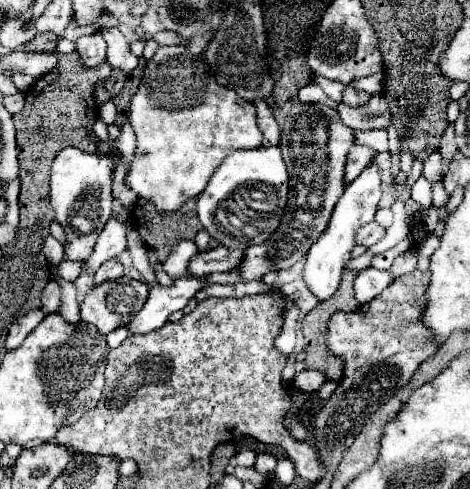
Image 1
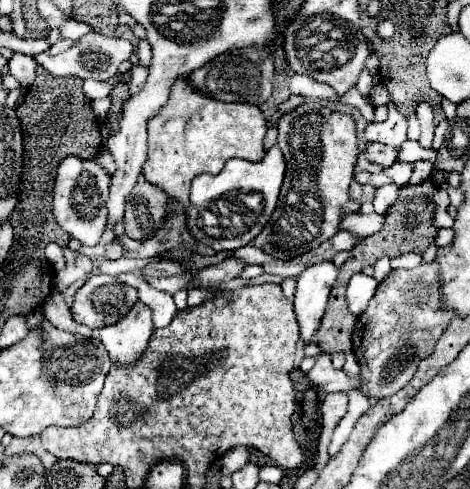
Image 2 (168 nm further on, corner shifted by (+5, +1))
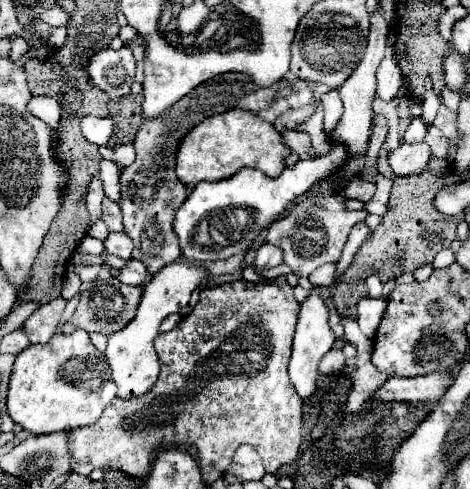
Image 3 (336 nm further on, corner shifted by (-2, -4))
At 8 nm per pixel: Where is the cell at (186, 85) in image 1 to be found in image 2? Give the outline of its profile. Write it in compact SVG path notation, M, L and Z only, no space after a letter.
M190 77L176 79L176 83L170 87L170 97L168 103L160 109L156 117L148 121L148 159L142 167L142 175L146 177L148 183L160 187L170 199L176 199L184 208L184 215L187 218L188 191L190 191L190 181L200 175L200 173L220 173L224 163L230 157L242 157L248 161L260 161L264 157L264 147L262 139L266 135L266 119L262 111L256 105L248 103L222 103L212 97L200 95L196 87L192 87Z

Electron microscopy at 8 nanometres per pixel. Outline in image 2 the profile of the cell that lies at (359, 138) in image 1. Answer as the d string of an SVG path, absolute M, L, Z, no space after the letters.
M392 105L392 117L388 117L382 123L378 123L378 121L368 123L364 129L364 139L378 141L378 143L384 143L384 145L398 149L406 141L406 129L408 129L406 119Z

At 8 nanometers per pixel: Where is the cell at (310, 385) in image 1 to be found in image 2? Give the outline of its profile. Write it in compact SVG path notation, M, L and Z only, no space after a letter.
M318 355L316 357L316 365L308 371L308 379L322 387L326 393L332 391L348 391L350 387L360 387L360 377L348 377L342 369L334 369L332 361L328 355Z

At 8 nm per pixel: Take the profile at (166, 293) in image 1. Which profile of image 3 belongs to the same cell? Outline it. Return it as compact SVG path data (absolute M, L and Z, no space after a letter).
M263 244L259 250L257 250L257 258L255 262L257 266L261 268L273 268L273 266L279 266L283 264L283 250L273 246L273 244Z

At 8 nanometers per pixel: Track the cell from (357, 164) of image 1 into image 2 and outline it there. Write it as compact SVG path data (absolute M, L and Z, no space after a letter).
M368 143L364 149L364 157L382 167L390 167L396 161L396 155L398 155L398 149L386 147L382 143Z

